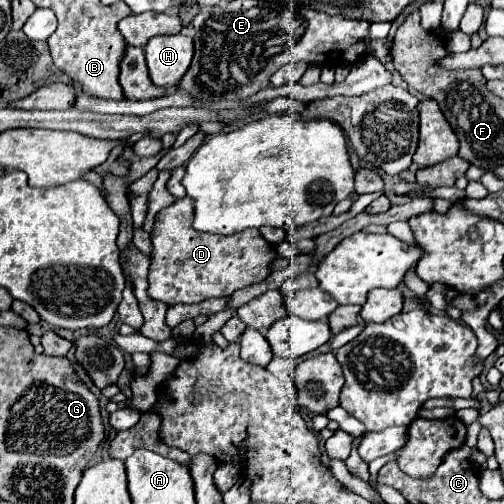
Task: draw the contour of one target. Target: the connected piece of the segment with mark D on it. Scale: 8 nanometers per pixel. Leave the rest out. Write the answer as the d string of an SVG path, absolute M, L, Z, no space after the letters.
M189 196L175 200L155 216L153 260L149 266L149 296L173 304L195 304L209 298L225 298L239 288L263 282L277 252L257 228L233 236L197 232L193 228L193 202Z

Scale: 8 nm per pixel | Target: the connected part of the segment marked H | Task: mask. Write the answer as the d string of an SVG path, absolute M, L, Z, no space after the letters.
M185 34L151 38L145 46L145 58L153 84L173 88L191 64L193 40Z

